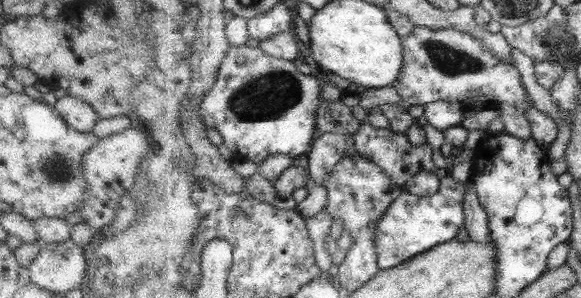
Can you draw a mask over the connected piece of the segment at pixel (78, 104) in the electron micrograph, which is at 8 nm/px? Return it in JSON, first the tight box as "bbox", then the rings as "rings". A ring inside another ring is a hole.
{"bbox":[53,94,98,132],"rings":[[[66,94],[64,97],[59,97],[53,107],[63,118],[67,127],[78,132],[90,132],[98,120],[97,113],[93,111],[93,108],[78,97]]]}

